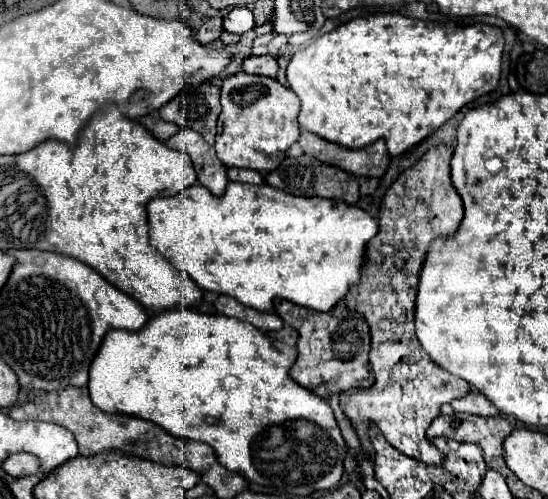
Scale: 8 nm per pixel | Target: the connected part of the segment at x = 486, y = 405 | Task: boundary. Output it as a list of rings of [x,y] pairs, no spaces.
[[[472,388],[468,396],[464,396],[464,398],[460,398],[460,400],[454,400],[454,402],[452,402],[452,408],[454,408],[456,412],[466,412],[466,414],[484,416],[484,418],[500,416],[498,408],[496,408],[484,394],[480,394],[476,388]]]

